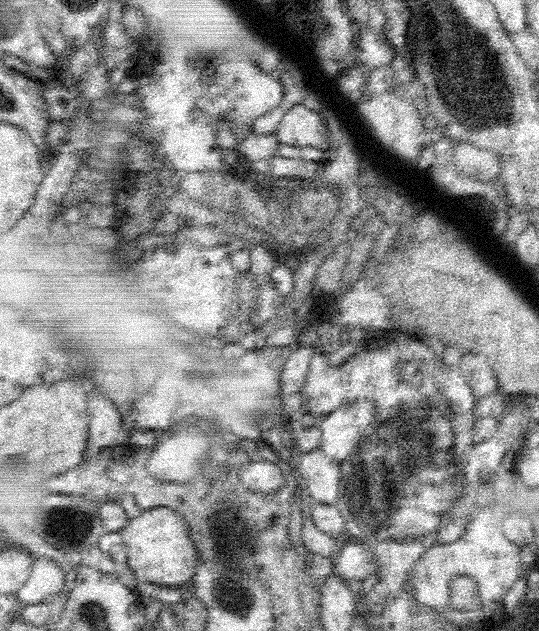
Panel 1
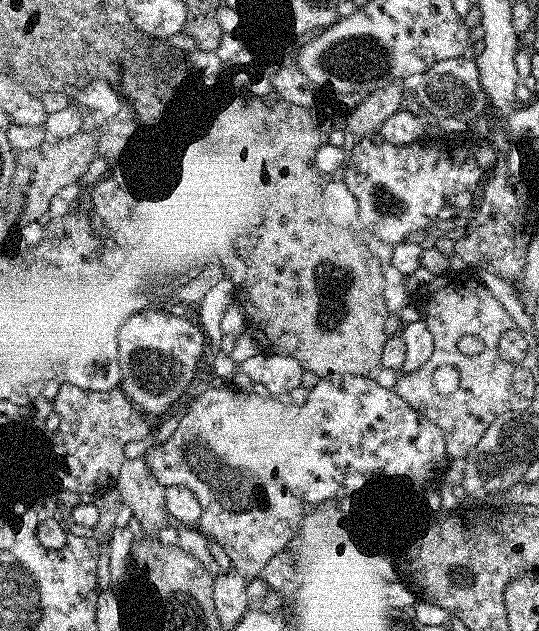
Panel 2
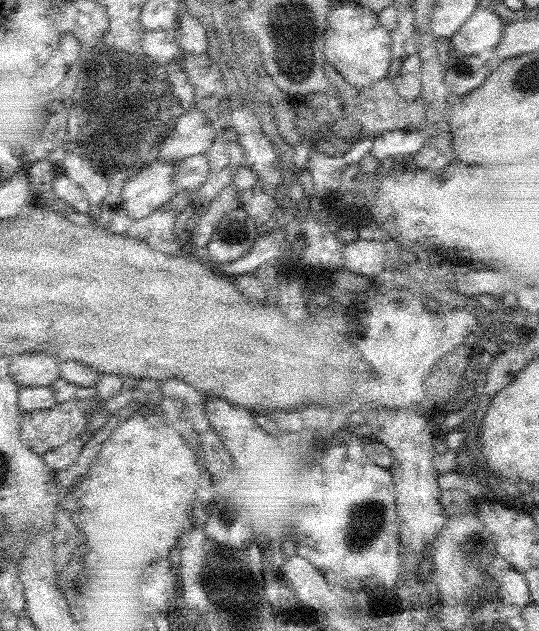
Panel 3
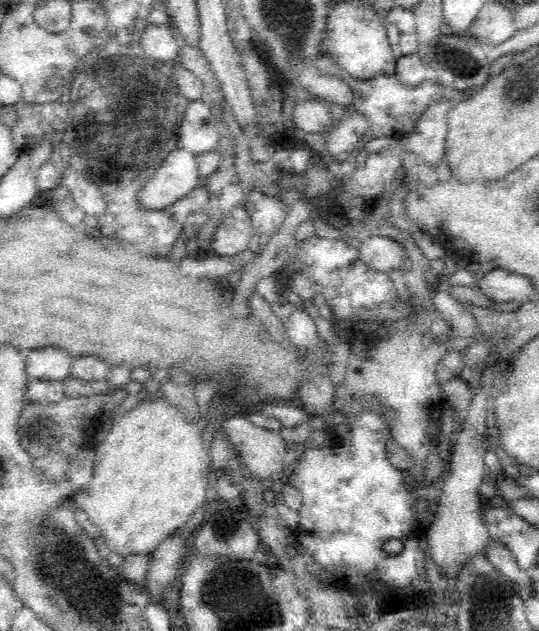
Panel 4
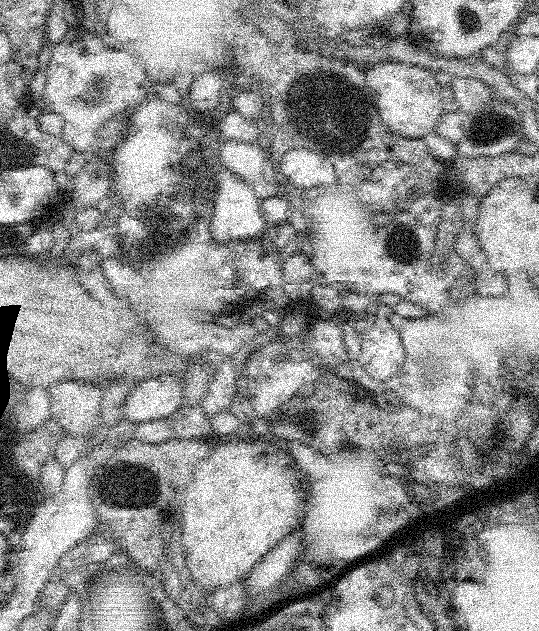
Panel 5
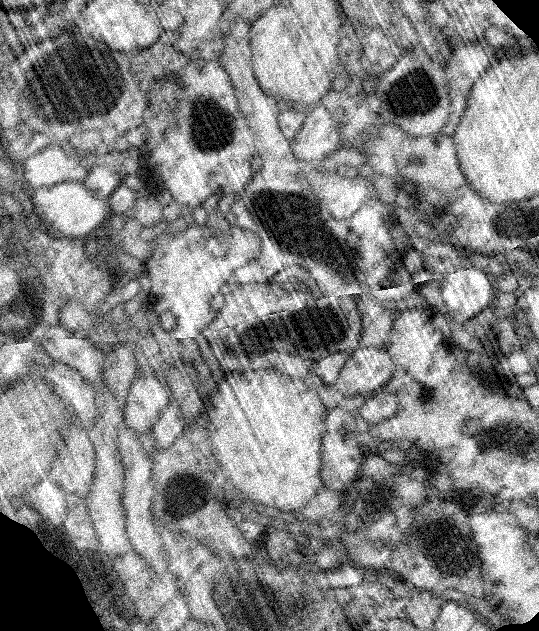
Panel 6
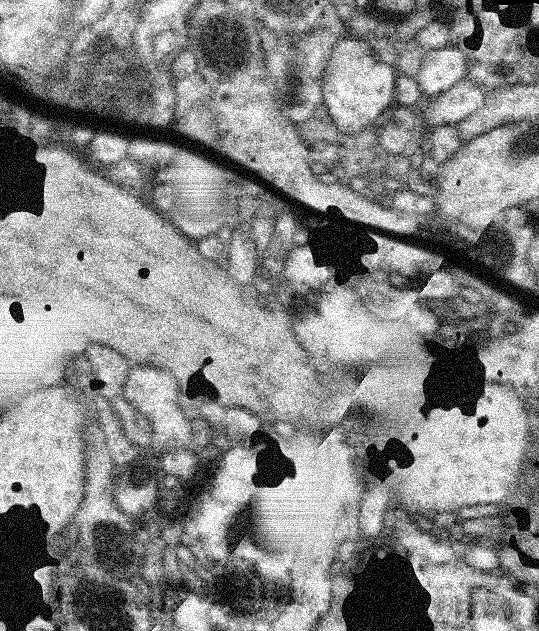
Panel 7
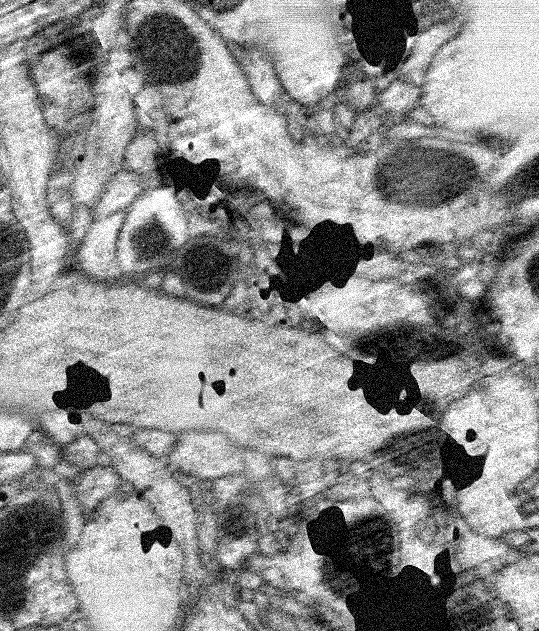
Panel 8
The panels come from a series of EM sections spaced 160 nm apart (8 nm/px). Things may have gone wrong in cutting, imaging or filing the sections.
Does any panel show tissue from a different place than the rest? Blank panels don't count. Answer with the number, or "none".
2

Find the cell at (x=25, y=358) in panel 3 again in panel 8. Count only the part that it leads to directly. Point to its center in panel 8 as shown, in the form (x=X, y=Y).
(x=3, y=432)

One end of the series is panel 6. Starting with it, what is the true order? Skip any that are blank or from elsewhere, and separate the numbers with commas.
6, 5, 1, 4, 3, 7, 8

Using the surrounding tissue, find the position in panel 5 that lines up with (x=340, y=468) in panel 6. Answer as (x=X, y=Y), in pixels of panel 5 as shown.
(x=276, y=566)

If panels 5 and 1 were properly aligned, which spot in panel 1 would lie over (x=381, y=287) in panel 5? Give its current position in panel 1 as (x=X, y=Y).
(x=229, y=361)

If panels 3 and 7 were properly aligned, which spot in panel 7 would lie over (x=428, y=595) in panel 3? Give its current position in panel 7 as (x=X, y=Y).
(x=325, y=593)

